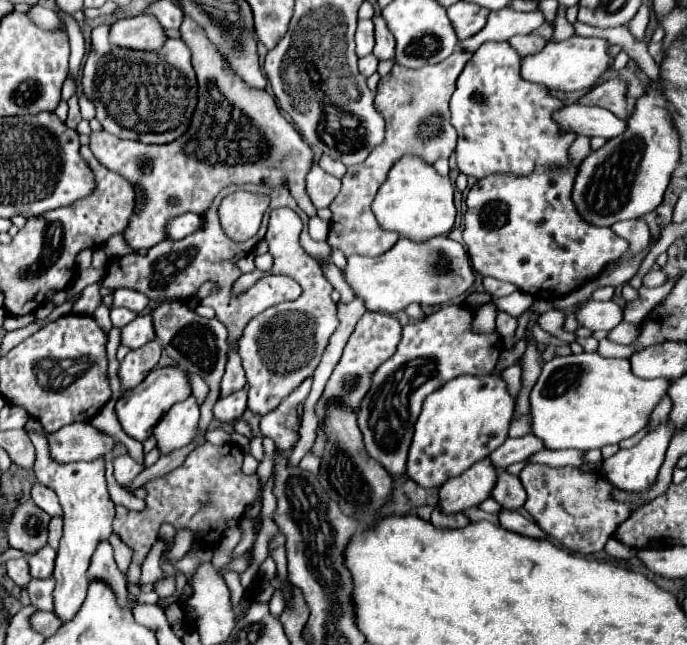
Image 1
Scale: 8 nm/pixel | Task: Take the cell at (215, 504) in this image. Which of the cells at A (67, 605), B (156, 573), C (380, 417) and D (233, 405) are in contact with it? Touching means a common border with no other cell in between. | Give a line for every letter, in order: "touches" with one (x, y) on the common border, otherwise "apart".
A: touches (113, 518)
B: touches (143, 560)
C: apart
D: apart

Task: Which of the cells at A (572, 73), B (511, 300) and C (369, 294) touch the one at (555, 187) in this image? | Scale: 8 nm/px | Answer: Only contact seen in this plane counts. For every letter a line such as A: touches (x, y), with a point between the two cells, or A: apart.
A: apart
B: touches (524, 292)
C: touches (470, 260)

